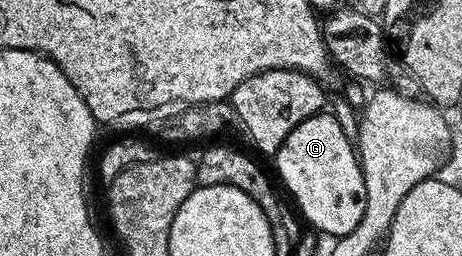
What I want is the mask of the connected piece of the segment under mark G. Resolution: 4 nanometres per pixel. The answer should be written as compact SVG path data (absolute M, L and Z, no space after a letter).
M329 114L306 118L276 151L276 172L284 179L300 212L317 233L329 232L332 238L351 233L362 221L364 195L363 170L353 141L348 141L344 128Z

